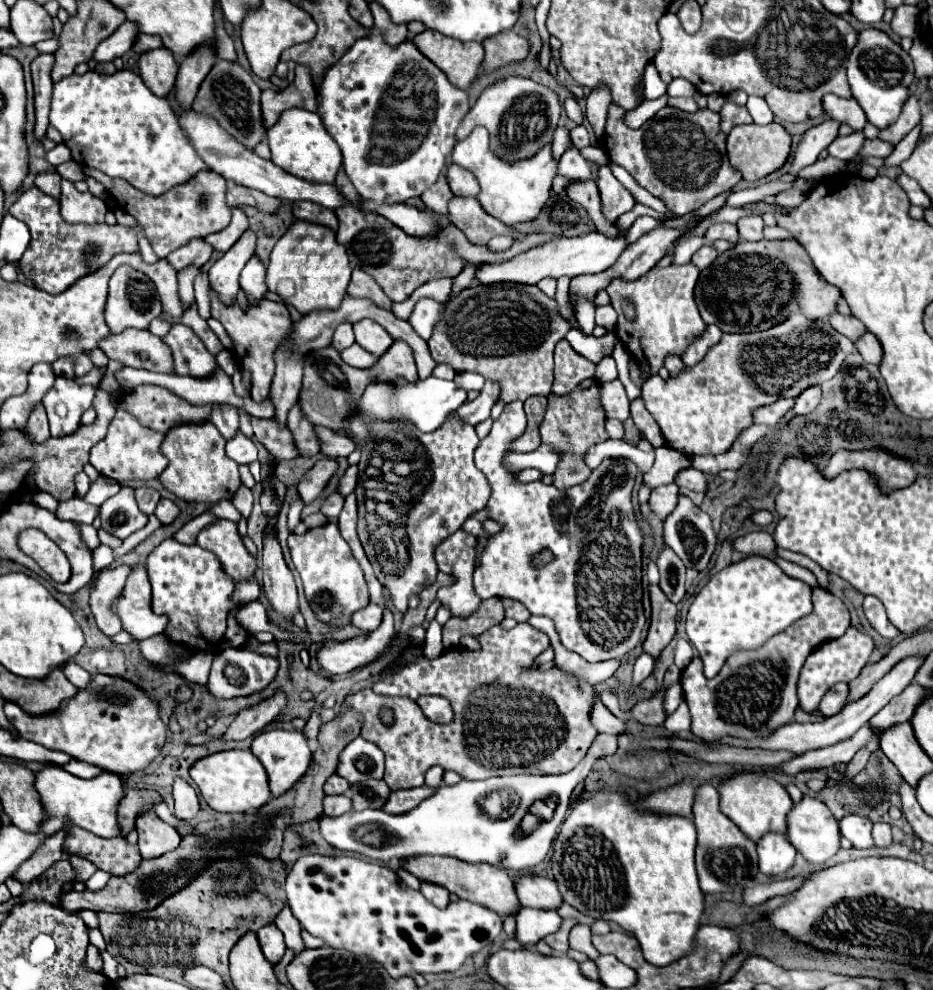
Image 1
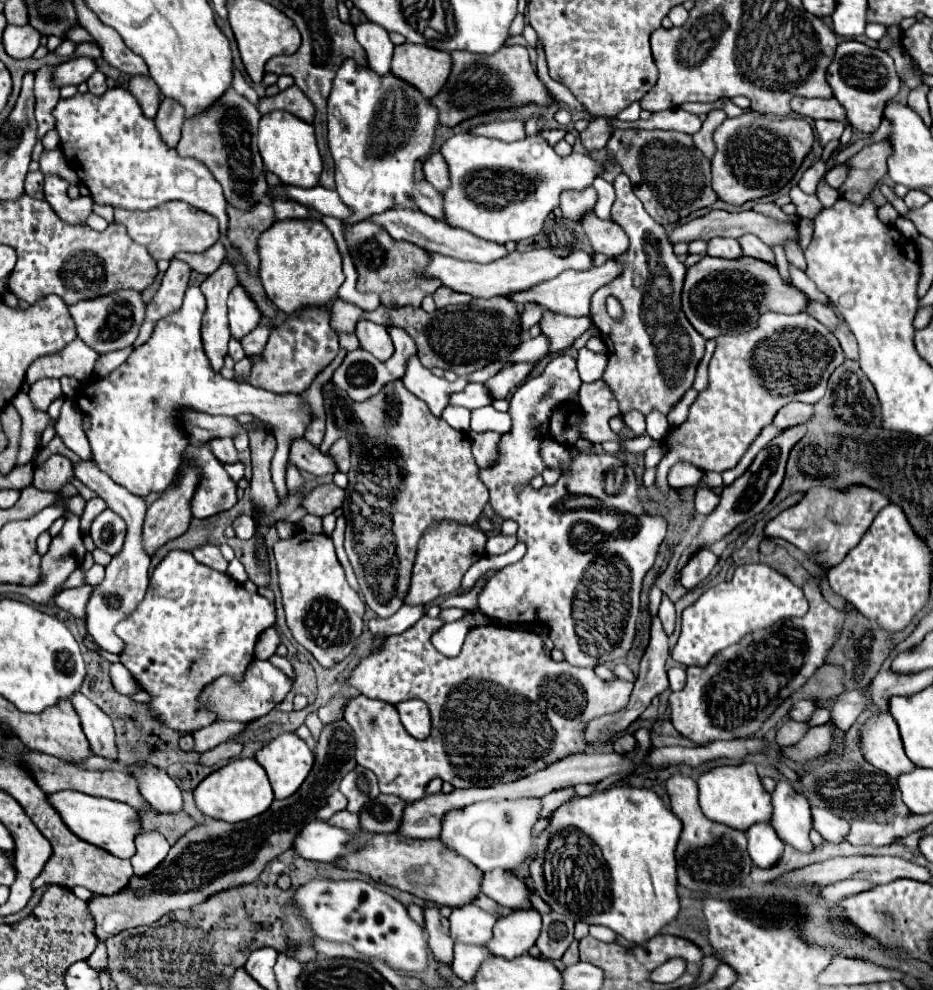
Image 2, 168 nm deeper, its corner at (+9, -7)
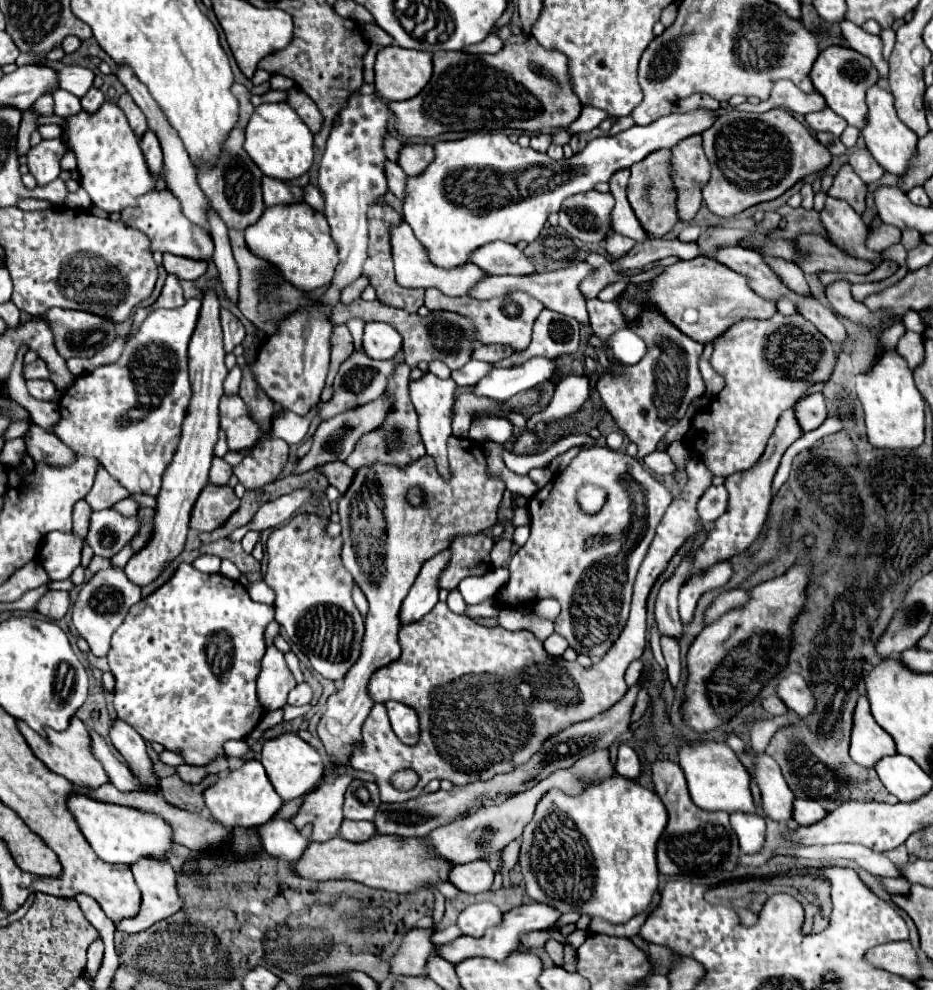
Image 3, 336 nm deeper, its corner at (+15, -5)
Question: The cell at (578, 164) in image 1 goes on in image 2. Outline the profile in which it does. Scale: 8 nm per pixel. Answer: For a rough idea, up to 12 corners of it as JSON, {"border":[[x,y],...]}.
{"border":[[563,192],[561,212],[569,220],[579,220],[593,210],[597,192]]}

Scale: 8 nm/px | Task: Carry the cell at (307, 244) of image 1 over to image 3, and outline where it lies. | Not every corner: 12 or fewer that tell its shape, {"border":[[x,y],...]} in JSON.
{"border":[[265,208],[245,230],[255,256],[305,292],[337,268],[323,212]]}

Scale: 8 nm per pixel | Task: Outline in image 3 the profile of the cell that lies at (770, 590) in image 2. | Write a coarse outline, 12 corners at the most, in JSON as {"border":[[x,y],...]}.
{"border":[[729,590],[719,594],[707,610],[707,624],[727,610],[745,604],[749,590]]}

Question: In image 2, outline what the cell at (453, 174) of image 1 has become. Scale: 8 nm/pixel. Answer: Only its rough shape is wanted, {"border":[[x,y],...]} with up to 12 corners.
{"border":[[439,152],[423,162],[427,182],[445,192],[449,182],[447,162]]}

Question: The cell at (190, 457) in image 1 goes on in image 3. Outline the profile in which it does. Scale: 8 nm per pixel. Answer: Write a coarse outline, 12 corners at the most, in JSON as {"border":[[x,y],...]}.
{"border":[[207,484],[193,506],[191,528],[213,532],[237,512],[231,486]]}

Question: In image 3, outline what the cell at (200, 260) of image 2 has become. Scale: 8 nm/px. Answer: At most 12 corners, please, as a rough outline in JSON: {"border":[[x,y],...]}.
{"border":[[163,254],[163,266],[179,280],[197,280],[207,270],[201,260]]}

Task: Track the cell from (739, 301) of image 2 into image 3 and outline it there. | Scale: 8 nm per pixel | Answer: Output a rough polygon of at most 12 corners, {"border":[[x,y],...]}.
{"border":[[699,256],[617,296],[701,344],[733,322],[777,314],[741,274]]}

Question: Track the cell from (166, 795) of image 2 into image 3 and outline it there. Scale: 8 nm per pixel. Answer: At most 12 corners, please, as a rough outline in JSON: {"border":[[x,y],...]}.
{"border":[[115,718],[109,740],[143,784],[157,788],[145,740]]}

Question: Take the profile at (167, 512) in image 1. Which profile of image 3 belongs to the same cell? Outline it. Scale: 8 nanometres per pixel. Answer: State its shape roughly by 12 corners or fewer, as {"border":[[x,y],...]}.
{"border":[[219,300],[189,342],[193,396],[163,474],[155,534],[125,566],[141,588],[181,554],[207,486],[227,376]]}

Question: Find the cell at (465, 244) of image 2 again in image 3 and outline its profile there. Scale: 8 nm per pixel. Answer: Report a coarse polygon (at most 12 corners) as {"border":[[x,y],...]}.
{"border":[[491,242],[471,260],[487,274],[535,274],[535,264],[513,244]]}

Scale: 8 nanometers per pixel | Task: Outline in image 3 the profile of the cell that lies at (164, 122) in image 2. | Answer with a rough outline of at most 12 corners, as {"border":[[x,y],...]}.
{"border":[[147,130],[141,138],[151,174],[161,174],[163,152],[157,136]]}

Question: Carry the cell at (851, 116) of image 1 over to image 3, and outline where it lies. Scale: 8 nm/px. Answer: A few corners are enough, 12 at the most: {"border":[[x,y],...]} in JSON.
{"border":[[793,82],[773,86],[769,100],[752,106],[745,102],[735,110],[766,112],[785,108],[799,116],[823,110],[821,94],[805,94]]}

